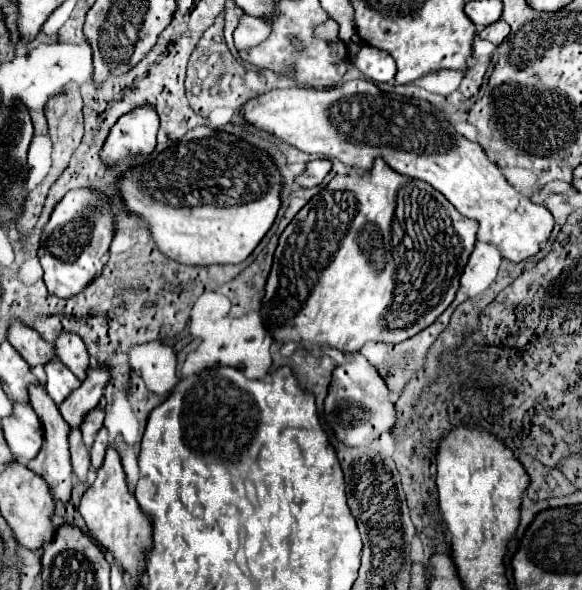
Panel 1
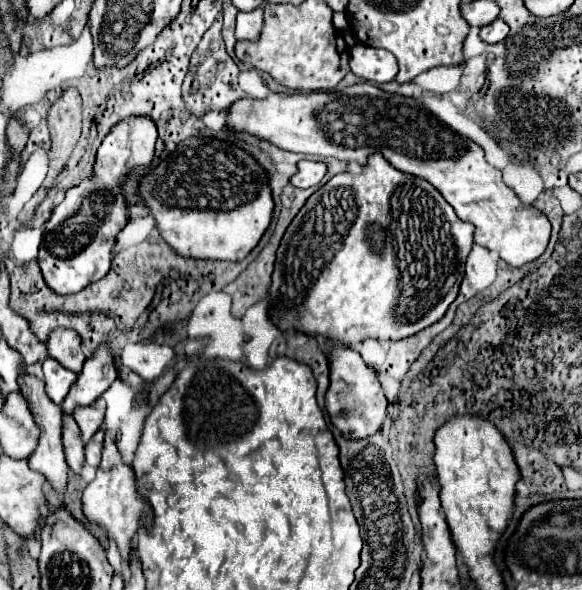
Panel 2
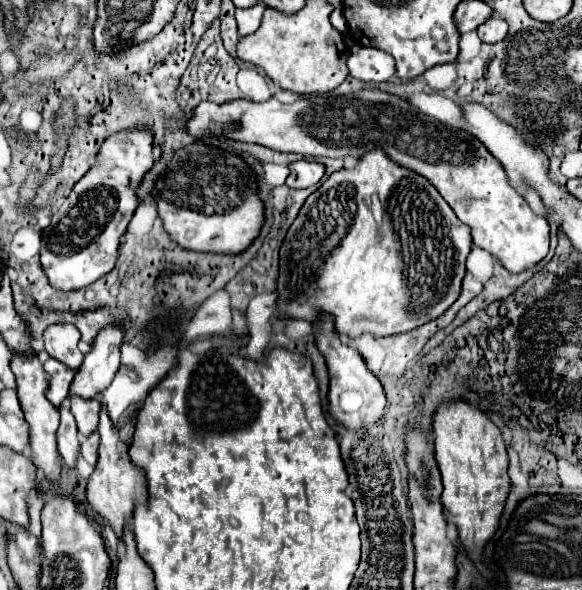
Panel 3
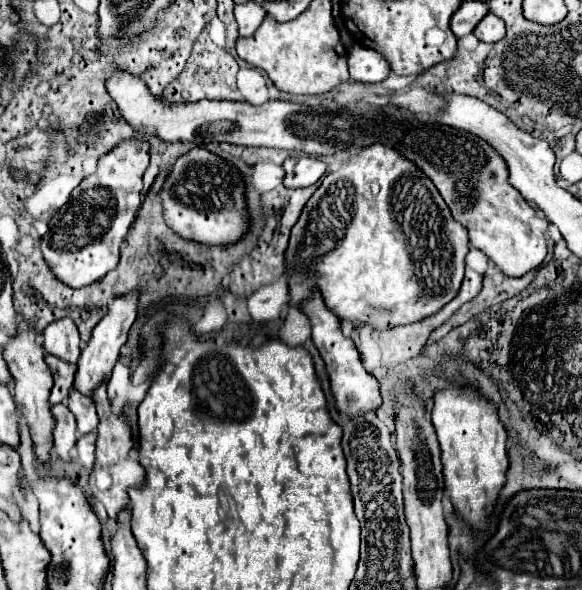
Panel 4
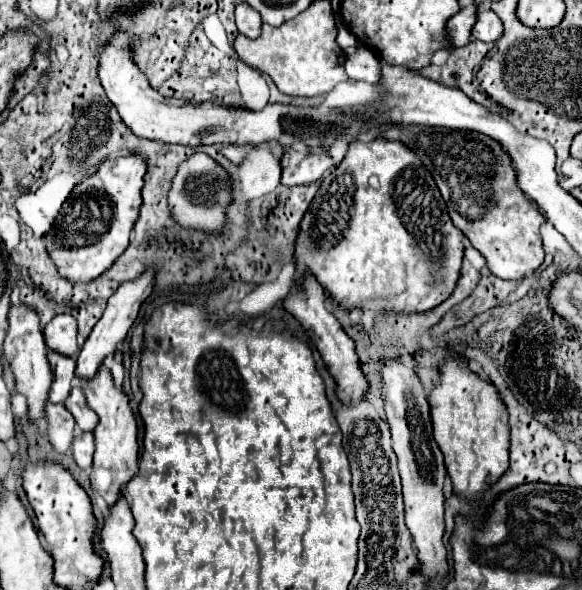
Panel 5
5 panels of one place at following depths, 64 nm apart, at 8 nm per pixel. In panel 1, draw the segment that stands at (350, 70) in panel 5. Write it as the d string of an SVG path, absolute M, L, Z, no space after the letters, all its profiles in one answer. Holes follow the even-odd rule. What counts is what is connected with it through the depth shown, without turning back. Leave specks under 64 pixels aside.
M362 44L362 50L358 52L354 66L364 72L366 78L372 82L392 82L396 74L396 62L390 58L388 52L374 48L368 44Z

